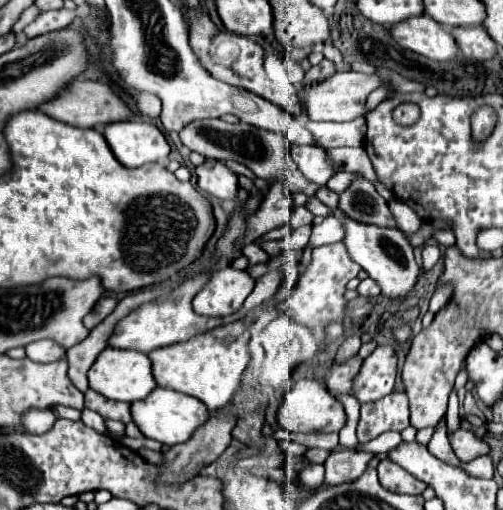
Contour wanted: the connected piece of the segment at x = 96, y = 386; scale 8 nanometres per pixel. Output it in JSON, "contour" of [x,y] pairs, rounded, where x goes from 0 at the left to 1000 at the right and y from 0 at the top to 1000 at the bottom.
{"contour":[[[211,680],[195,696],[191,712],[183,716],[183,724],[175,731],[175,747],[179,747],[179,759],[187,767],[203,771],[207,778],[227,782],[227,786],[254,786],[254,790],[290,782],[298,775],[298,767],[310,763],[310,743],[306,743],[306,731],[302,731],[298,700],[282,688],[270,688],[270,684]]]}

